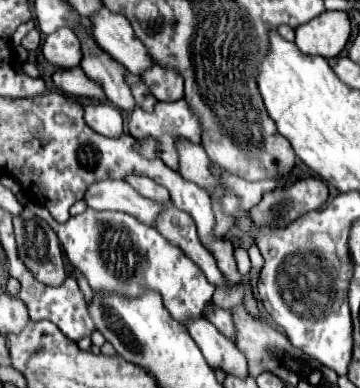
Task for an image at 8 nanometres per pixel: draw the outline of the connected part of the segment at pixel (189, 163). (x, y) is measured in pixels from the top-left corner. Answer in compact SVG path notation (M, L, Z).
M180 140L178 146L180 146L178 148L178 152L180 152L180 174L186 180L196 182L206 192L212 192L216 186L216 178L212 178L212 174L210 174L210 162L208 162L204 148L190 144L190 142L184 142L184 140Z

